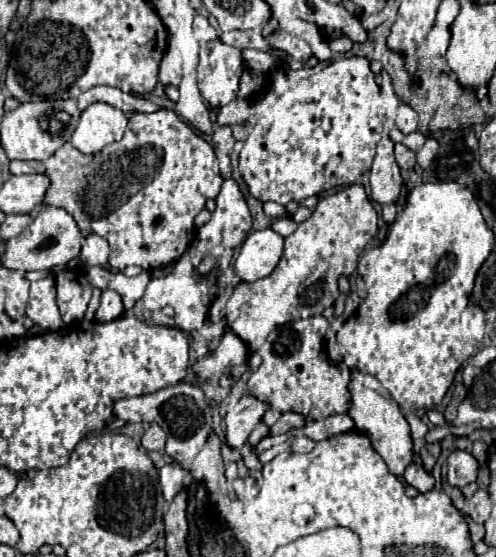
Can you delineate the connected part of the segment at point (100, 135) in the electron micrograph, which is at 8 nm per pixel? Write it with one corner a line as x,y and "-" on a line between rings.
92,103
80,113
78,127
70,143
84,155
100,153
106,145
122,139
128,119
116,107
106,103

